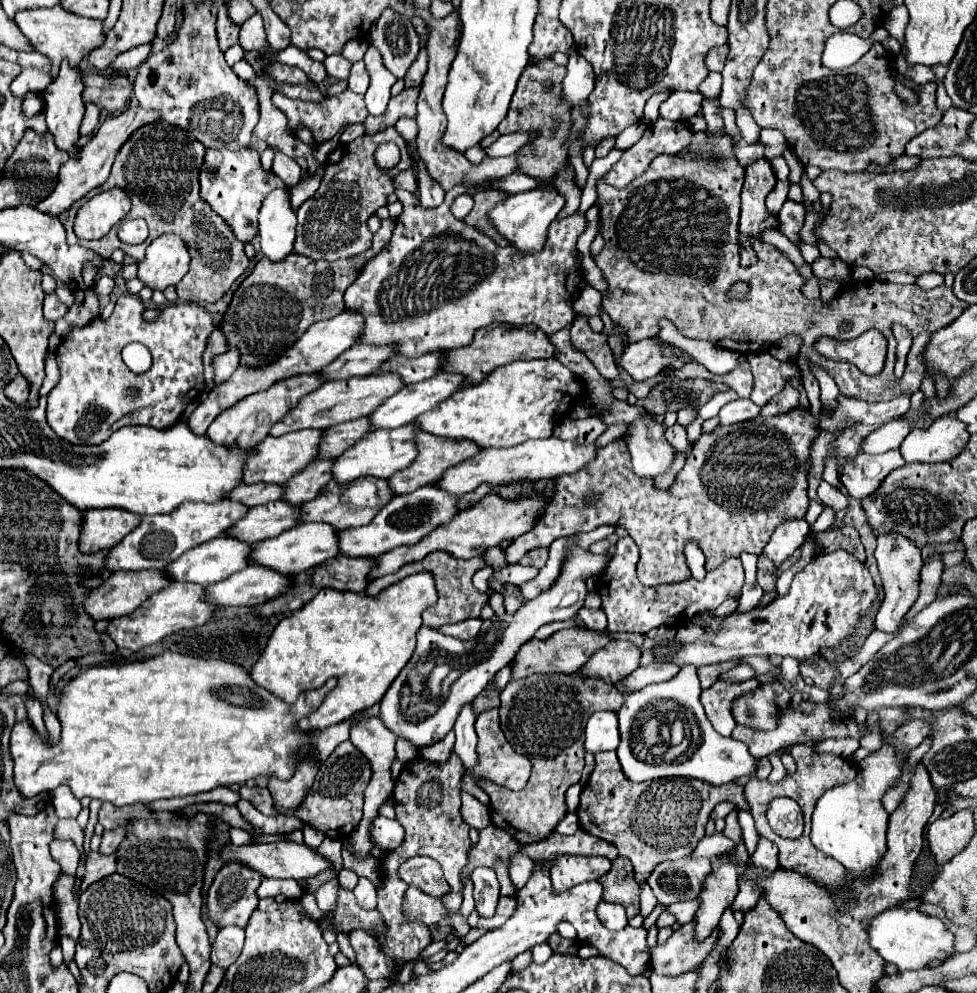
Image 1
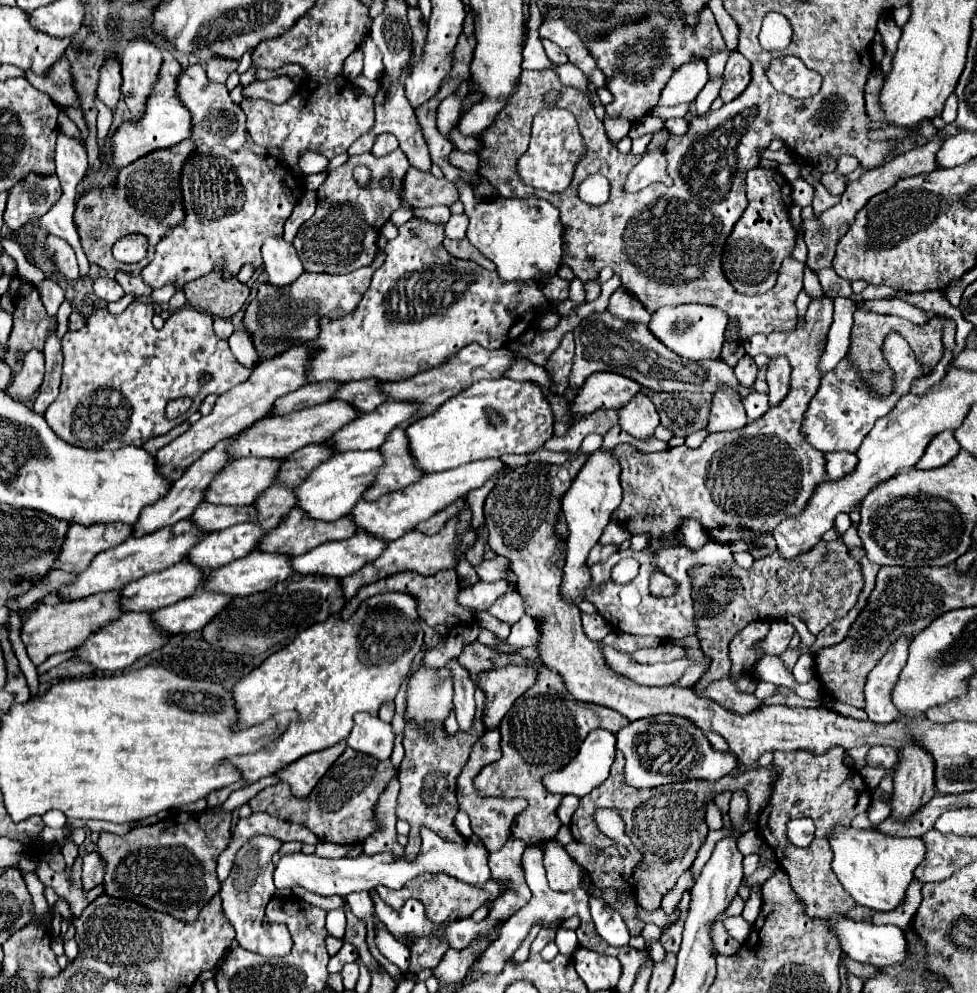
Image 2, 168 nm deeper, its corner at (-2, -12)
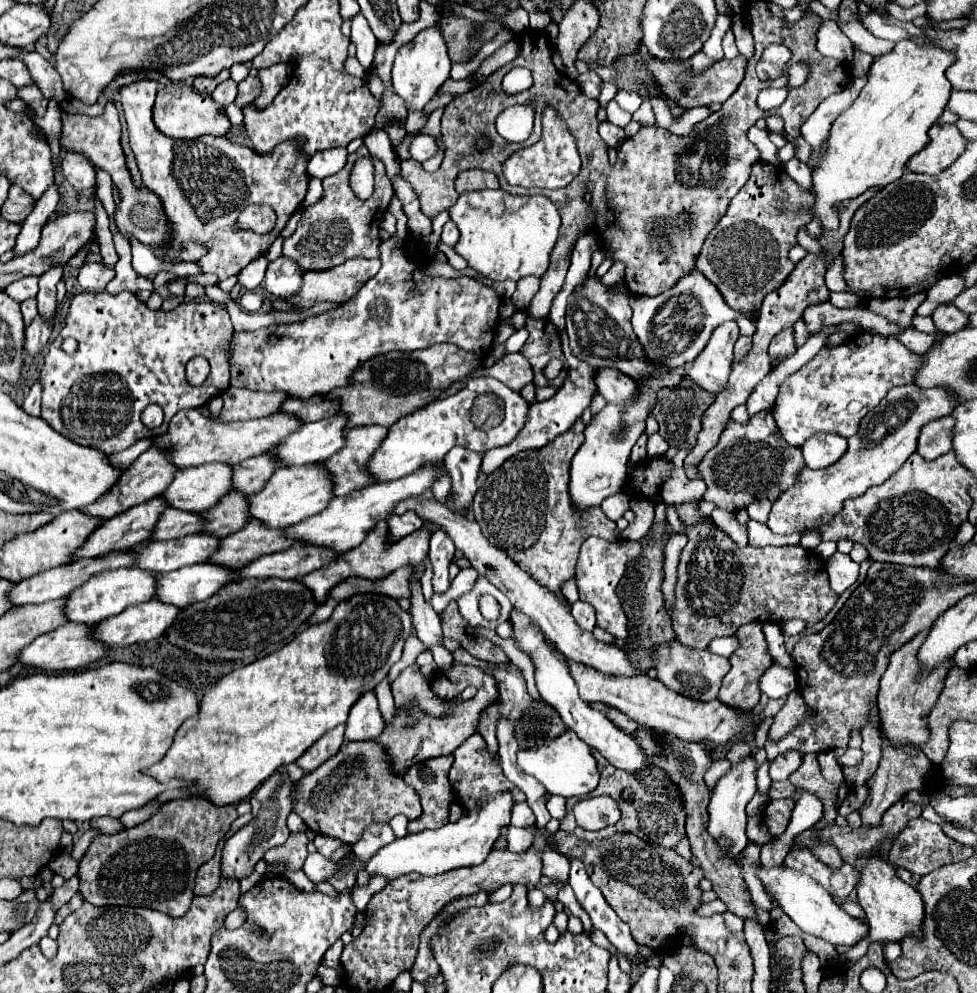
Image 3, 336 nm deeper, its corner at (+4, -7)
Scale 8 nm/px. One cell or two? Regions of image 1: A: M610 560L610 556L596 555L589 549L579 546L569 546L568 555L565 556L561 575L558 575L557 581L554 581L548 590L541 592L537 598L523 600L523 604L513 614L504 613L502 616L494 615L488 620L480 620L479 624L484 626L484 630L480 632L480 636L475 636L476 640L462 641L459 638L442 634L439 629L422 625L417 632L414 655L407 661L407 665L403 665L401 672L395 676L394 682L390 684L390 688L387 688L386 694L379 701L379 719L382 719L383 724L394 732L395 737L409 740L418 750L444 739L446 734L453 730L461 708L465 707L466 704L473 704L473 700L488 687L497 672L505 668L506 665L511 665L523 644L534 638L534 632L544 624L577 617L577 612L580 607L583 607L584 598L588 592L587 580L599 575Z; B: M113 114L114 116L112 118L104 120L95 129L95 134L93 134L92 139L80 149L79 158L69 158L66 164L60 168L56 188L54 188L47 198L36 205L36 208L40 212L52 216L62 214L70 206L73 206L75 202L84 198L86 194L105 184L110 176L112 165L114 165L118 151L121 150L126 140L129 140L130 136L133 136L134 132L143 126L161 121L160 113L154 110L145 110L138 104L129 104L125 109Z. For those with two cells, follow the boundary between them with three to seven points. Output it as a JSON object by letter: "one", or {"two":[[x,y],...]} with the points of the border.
{"A":"one","B":"one"}

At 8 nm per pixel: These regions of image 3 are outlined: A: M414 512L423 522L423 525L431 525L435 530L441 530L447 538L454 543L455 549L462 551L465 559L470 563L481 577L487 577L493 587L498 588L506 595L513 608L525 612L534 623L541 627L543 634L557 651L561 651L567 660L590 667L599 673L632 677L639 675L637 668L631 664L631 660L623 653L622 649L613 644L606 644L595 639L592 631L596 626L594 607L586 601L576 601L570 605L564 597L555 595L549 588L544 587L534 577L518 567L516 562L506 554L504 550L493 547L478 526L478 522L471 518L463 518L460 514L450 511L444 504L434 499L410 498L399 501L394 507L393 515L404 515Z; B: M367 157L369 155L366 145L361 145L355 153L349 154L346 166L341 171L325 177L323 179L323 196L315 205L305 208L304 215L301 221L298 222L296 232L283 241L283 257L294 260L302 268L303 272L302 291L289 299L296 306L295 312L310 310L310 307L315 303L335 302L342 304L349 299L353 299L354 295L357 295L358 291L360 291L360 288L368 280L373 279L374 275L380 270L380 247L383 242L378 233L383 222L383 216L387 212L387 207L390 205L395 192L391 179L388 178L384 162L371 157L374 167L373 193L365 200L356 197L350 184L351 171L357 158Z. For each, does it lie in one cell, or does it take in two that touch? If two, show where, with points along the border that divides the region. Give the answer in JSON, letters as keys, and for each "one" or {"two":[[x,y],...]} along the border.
{"A":{"two":[[571,605],[570,612],[575,622],[582,629],[591,632]]},"B":{"two":[[378,258],[358,256],[348,258],[344,262],[326,270],[308,270],[303,272]]}}

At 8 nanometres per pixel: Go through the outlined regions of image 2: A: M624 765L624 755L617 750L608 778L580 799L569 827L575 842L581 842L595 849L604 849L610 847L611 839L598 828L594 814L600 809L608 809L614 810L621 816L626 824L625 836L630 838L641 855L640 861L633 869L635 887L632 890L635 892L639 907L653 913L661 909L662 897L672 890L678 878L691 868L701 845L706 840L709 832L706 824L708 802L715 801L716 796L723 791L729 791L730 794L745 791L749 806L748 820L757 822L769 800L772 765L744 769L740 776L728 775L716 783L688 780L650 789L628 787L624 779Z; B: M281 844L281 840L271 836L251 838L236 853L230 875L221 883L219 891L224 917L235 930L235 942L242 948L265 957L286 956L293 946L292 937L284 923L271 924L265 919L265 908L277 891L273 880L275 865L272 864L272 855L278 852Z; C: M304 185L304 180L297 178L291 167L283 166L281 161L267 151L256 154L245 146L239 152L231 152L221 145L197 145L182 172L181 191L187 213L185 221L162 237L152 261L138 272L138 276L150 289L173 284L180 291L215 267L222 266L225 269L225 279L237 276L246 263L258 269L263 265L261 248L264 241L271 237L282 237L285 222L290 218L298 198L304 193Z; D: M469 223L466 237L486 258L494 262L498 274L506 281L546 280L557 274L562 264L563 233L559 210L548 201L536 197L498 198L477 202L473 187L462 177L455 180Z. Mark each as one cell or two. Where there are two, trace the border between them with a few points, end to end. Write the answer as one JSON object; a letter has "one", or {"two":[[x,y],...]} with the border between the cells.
{"A":"one","B":"one","C":"one","D":"one"}

